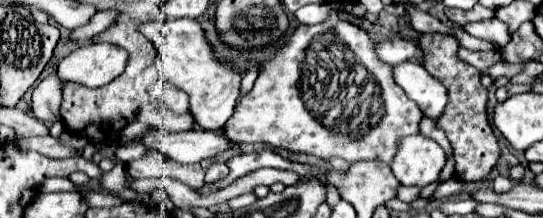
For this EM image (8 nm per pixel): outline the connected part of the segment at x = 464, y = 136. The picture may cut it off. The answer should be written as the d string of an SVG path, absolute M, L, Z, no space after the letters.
M421 35L419 43L421 43L421 49L425 51L425 55L423 55L423 67L431 75L435 75L435 79L439 79L447 87L447 91L449 91L449 107L445 107L445 115L437 121L437 125L445 131L445 135L447 135L451 147L453 147L455 161L457 161L457 165L455 165L457 177L463 179L463 181L483 179L495 167L495 163L499 159L499 145L497 145L493 129L489 127L489 121L487 121L487 111L485 111L487 89L481 85L481 79L479 79L481 73L475 67L471 67L469 63L465 63L465 61L459 59L459 55L457 55L459 43L451 35Z

